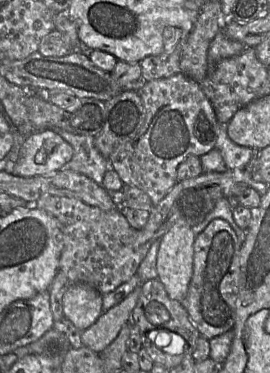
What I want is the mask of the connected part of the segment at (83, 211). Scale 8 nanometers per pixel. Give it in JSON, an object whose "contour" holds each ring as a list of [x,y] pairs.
{"contour":[[[245,168],[203,173],[198,177],[177,182],[160,203],[152,207],[147,224],[140,230],[130,226],[120,208],[104,211],[75,198],[53,195],[41,196],[33,206],[54,216],[60,222],[62,252],[59,269],[66,274],[70,282],[88,284],[103,295],[114,291],[134,275],[139,277],[140,283],[158,278],[157,255],[162,236],[178,222],[185,222],[191,227],[202,223],[213,211],[219,199],[237,198],[245,189],[252,186],[252,182],[253,178]]]}

